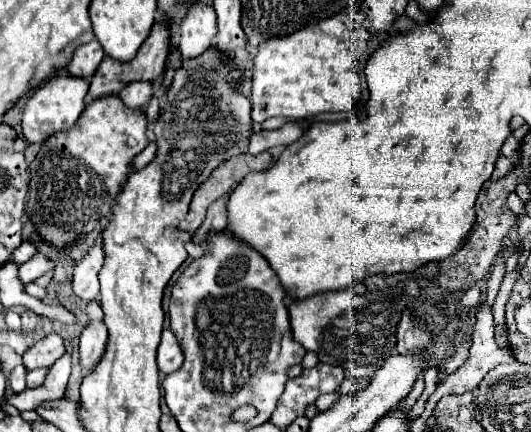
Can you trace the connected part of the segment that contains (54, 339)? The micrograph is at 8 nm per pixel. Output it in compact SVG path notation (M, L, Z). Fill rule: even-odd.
M49 333L41 341L37 341L33 347L29 347L23 355L23 363L27 369L39 369L39 367L51 367L59 357L65 355L65 345L61 335Z

